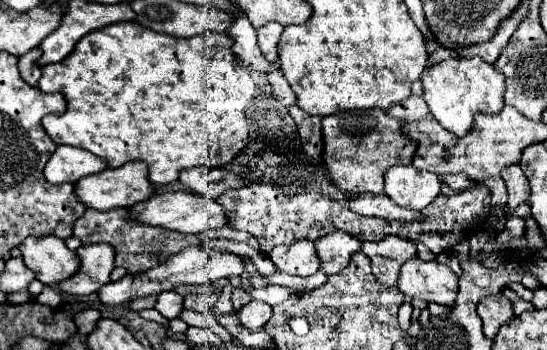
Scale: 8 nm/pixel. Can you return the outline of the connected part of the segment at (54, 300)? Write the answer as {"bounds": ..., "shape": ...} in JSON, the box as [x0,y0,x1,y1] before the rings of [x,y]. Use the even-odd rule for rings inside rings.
{"bounds":[37,287,63,307],"shape":[[[43,287],[43,291],[39,293],[37,301],[43,303],[43,305],[49,305],[49,307],[59,307],[63,299],[61,299],[61,293],[55,291],[53,287]]]}

